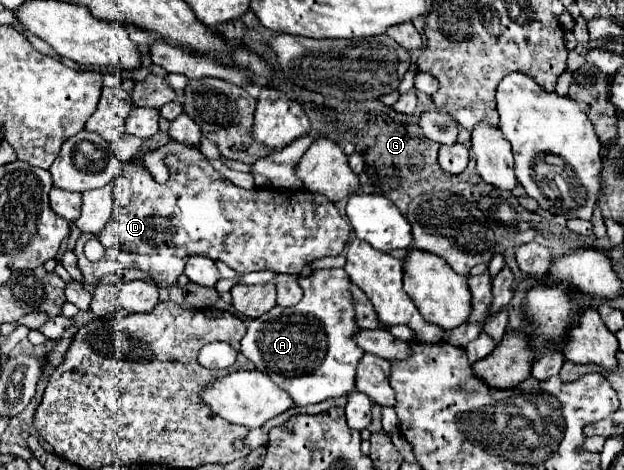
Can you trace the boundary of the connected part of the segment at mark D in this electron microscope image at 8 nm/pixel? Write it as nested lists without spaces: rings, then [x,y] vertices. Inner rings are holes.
[[[175,154],[165,158],[165,164],[169,166],[169,180],[159,184],[153,180],[153,176],[143,170],[135,168],[133,164],[123,166],[121,176],[117,178],[117,186],[113,188],[115,206],[109,222],[99,232],[99,242],[105,248],[105,256],[97,262],[89,262],[83,254],[85,242],[91,238],[91,234],[81,234],[75,246],[75,254],[79,260],[79,270],[83,274],[83,286],[89,294],[95,296],[95,286],[101,278],[109,274],[119,274],[121,270],[127,270],[131,266],[147,272],[159,286],[173,286],[177,284],[177,278],[183,274],[187,256],[201,254],[211,260],[221,260],[229,268],[233,268],[237,274],[245,272],[257,272],[257,270],[271,270],[275,274],[287,274],[287,276],[299,276],[301,270],[323,256],[339,256],[349,242],[349,224],[339,214],[333,202],[319,194],[309,194],[303,190],[271,190],[271,188],[253,188],[243,190],[229,180],[225,180],[207,160],[199,164],[187,164],[181,162]],[[237,206],[239,214],[233,218],[231,208]]]

